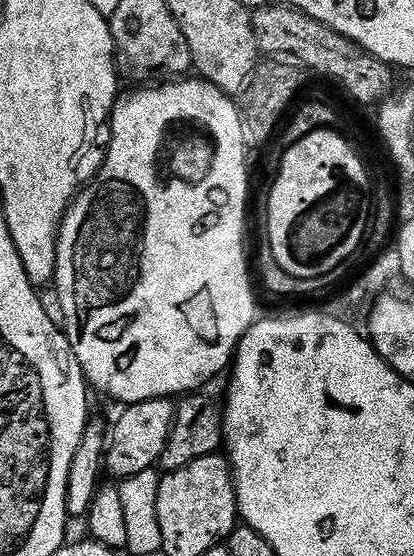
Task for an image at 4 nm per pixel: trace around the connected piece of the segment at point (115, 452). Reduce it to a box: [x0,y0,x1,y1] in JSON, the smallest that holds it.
[103,397,175,479]

